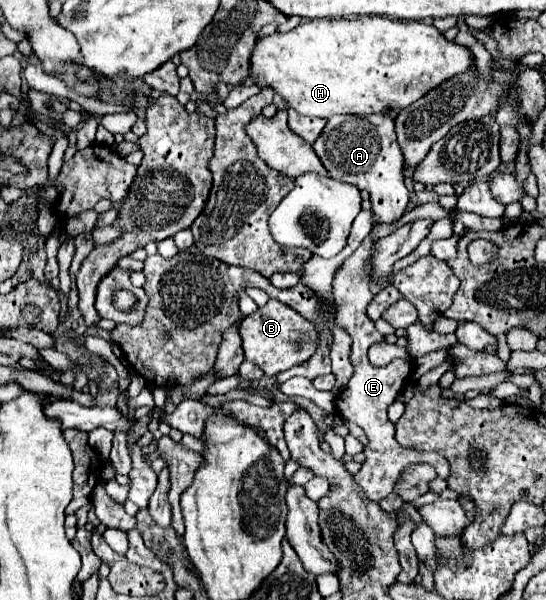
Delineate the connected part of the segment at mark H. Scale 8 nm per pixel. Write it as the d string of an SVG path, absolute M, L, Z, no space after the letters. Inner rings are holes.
M357 17L357 19L313 19L301 23L287 33L271 33L257 39L251 53L251 79L259 87L271 87L283 101L299 115L323 117L331 115L371 115L387 113L399 115L415 99L431 87L451 79L451 75L467 71L473 65L473 57L467 47L447 41L429 23L407 23L383 17Z

